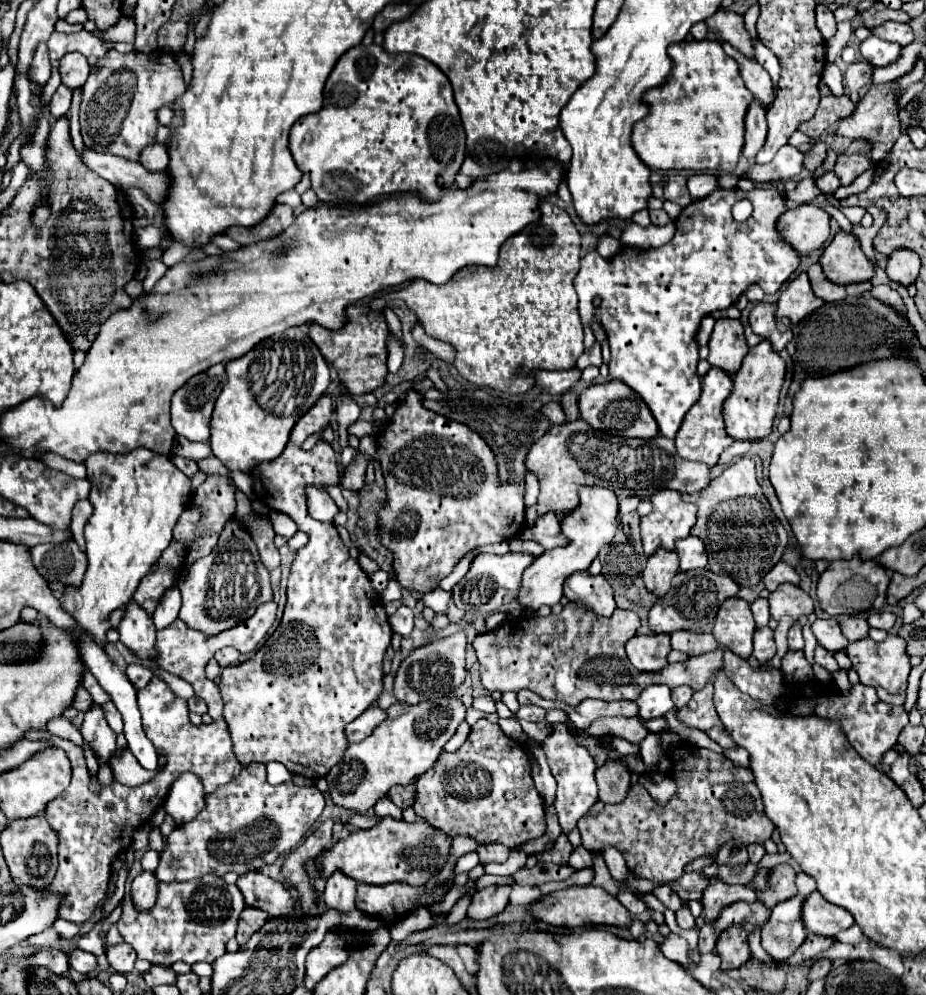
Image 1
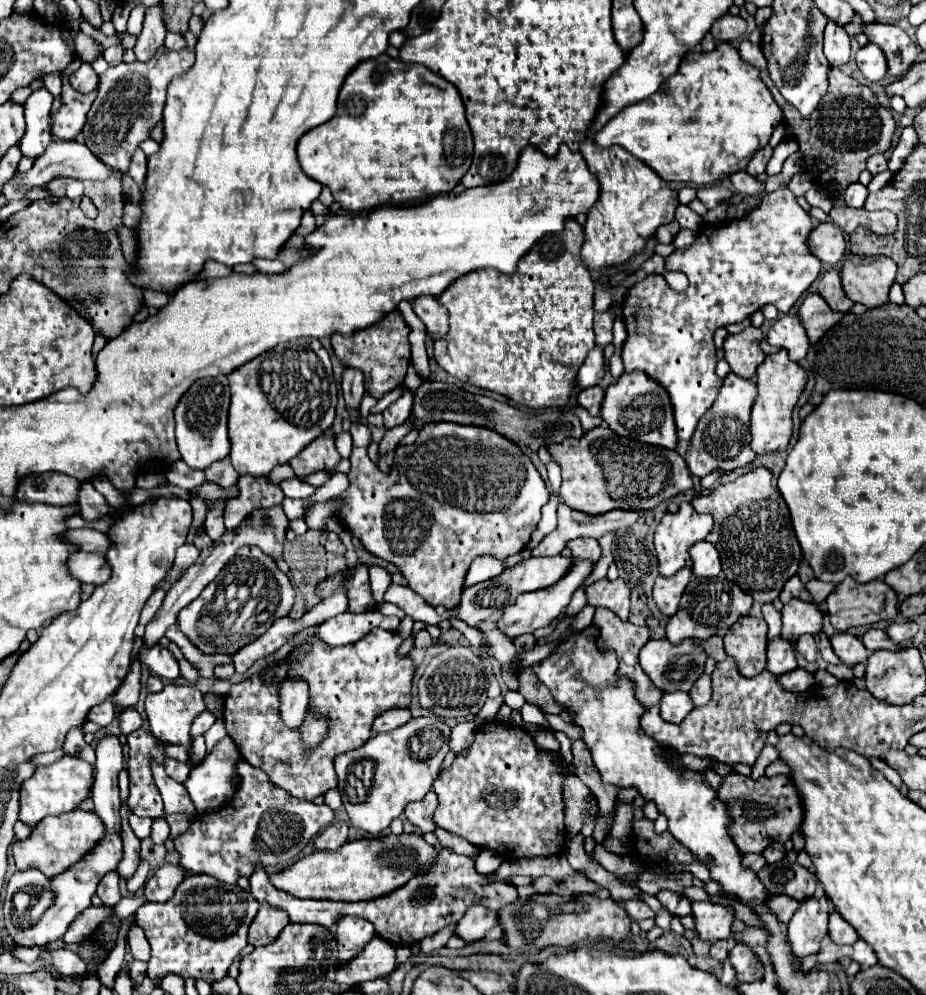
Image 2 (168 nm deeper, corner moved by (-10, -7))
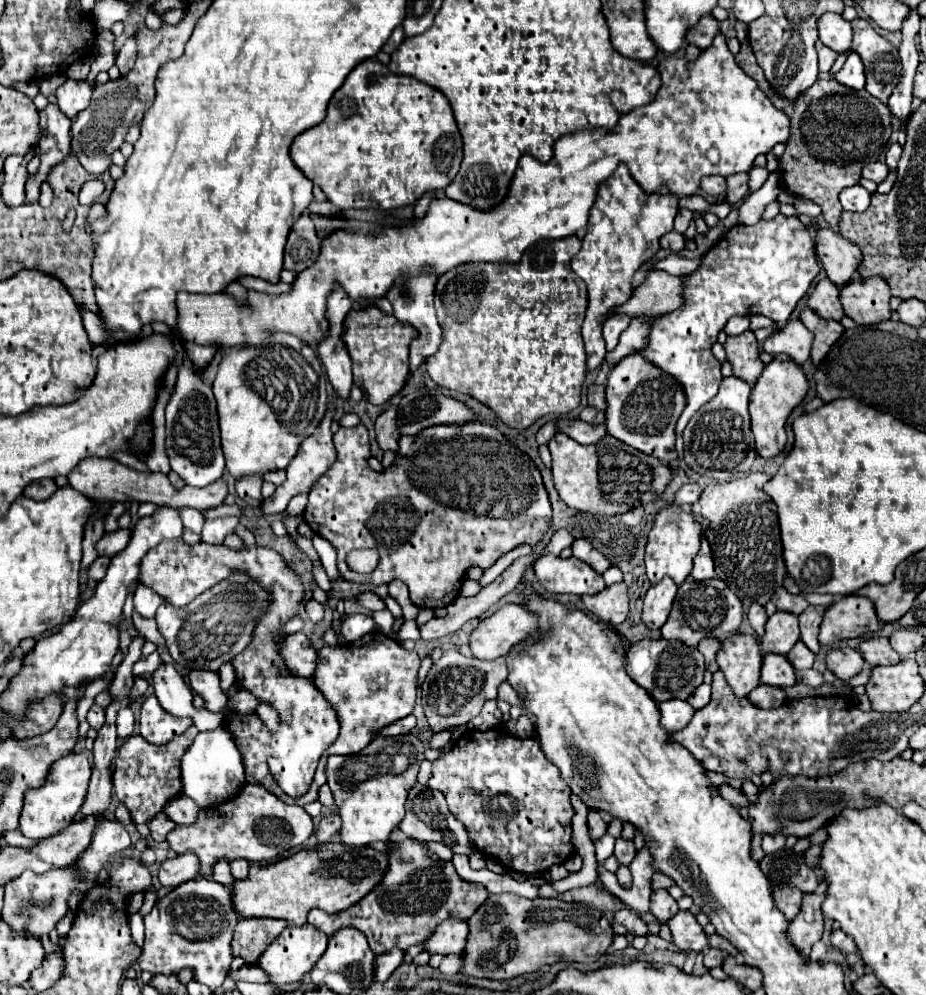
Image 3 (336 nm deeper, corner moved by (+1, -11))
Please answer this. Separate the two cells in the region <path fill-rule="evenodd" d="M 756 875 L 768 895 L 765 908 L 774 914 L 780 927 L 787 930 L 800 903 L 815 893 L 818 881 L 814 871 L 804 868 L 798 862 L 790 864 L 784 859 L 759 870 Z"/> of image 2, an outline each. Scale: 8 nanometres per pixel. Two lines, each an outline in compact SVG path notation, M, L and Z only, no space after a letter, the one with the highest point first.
M785 859L759 870L756 875L768 897L785 895L800 903L813 896L818 883L813 870L804 868L798 862L790 864Z
M777 895L768 897L764 905L777 918L780 927L783 930L787 930L787 925L793 918L794 911L798 910L800 902L793 900L789 896Z

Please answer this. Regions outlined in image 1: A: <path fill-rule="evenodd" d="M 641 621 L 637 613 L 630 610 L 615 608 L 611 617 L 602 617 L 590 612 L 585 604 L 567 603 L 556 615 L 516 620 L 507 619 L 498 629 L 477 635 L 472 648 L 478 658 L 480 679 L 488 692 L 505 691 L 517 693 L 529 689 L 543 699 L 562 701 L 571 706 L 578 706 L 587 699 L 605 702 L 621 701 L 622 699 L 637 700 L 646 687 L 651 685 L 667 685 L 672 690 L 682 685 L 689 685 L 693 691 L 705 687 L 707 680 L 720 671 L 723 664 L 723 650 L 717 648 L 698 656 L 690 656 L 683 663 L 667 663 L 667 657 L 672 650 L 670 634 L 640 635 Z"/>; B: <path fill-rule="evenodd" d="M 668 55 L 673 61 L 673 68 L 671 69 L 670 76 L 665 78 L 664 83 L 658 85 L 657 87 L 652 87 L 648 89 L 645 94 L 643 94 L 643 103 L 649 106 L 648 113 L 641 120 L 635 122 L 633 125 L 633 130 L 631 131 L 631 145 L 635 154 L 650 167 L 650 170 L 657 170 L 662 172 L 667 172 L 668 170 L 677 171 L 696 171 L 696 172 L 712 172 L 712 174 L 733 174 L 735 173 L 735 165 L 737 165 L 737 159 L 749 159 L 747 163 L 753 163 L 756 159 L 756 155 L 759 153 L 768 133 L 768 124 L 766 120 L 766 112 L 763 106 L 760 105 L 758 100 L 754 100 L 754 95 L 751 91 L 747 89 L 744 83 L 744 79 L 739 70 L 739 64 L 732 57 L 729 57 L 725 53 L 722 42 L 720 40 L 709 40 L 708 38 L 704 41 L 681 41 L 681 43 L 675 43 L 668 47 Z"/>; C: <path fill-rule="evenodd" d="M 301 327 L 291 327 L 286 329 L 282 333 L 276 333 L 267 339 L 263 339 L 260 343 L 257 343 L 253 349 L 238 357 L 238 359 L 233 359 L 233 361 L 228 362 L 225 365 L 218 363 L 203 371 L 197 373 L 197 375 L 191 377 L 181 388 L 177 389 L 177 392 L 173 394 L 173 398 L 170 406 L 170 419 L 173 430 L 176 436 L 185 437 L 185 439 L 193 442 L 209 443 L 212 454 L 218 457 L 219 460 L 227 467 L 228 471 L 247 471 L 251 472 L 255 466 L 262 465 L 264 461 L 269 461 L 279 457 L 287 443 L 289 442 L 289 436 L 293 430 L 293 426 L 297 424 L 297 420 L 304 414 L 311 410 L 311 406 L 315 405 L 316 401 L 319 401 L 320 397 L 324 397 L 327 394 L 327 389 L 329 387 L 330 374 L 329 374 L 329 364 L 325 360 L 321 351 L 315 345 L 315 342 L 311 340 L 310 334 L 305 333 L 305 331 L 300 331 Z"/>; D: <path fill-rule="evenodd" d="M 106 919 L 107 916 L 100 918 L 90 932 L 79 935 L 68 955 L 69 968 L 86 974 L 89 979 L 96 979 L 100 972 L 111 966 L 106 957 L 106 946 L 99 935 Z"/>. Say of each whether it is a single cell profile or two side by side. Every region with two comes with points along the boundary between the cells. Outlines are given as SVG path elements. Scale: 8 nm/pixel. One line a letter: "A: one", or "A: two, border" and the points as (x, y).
A: two, border (637, 634), (624, 642), (625, 656), (637, 669), (654, 672), (668, 664)
B: two, border (753, 99), (747, 107), (744, 119), (745, 132), (741, 149), (742, 158)
C: two, border (225, 365), (226, 380), (214, 402), (209, 423), (209, 442)
D: two, border (75, 947), (90, 951), (97, 959), (97, 964), (86, 974)

